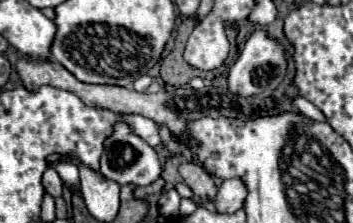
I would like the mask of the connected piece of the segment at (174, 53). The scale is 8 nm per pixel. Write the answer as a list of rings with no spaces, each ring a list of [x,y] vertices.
[[[187,18],[179,28],[177,28],[177,38],[175,38],[175,48],[163,58],[161,62],[161,78],[165,80],[165,84],[171,84],[171,86],[183,86],[187,84],[193,76],[201,76],[201,78],[215,78],[223,72],[223,68],[217,68],[217,70],[211,70],[211,72],[203,72],[203,70],[197,70],[193,68],[191,64],[187,64],[183,60],[183,48],[185,48],[185,40],[187,36],[191,34],[195,26],[195,20],[193,18]]]

